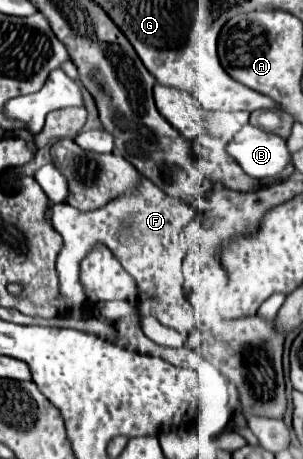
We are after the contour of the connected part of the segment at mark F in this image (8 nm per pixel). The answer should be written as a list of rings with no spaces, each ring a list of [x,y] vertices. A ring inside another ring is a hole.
[[[142,177],[142,185],[138,187],[138,193],[136,195],[130,195],[128,199],[126,197],[120,197],[120,199],[114,199],[112,203],[96,209],[96,211],[76,211],[72,205],[54,205],[52,207],[52,225],[54,229],[62,235],[64,239],[64,247],[58,255],[58,261],[56,261],[56,269],[58,269],[58,275],[60,275],[60,291],[64,293],[64,301],[68,307],[78,307],[84,301],[84,289],[82,289],[82,283],[80,283],[80,261],[94,249],[94,245],[98,243],[104,243],[112,255],[120,261],[120,265],[136,279],[138,283],[138,295],[135,300],[132,302],[134,305],[134,315],[128,317],[128,319],[120,319],[114,327],[120,335],[120,341],[114,341],[126,349],[134,349],[138,353],[148,353],[148,355],[156,355],[156,357],[162,357],[166,359],[168,363],[172,365],[178,365],[178,367],[198,367],[198,353],[188,349],[188,347],[182,347],[182,349],[166,349],[166,347],[160,347],[156,345],[154,341],[150,341],[142,329],[140,329],[140,317],[144,313],[149,313],[154,315],[157,320],[164,325],[164,327],[170,327],[182,335],[188,335],[194,331],[196,327],[196,315],[194,315],[194,307],[192,303],[188,301],[188,297],[184,295],[184,291],[180,289],[180,297],[164,297],[164,276],[158,276],[162,273],[162,263],[166,263],[166,257],[170,255],[170,249],[176,247],[176,239],[182,239],[182,229],[194,219],[196,215],[196,209],[188,203],[182,203],[182,199],[174,199],[172,195],[166,195],[162,189],[154,187],[154,183],[150,183],[148,179]]]

